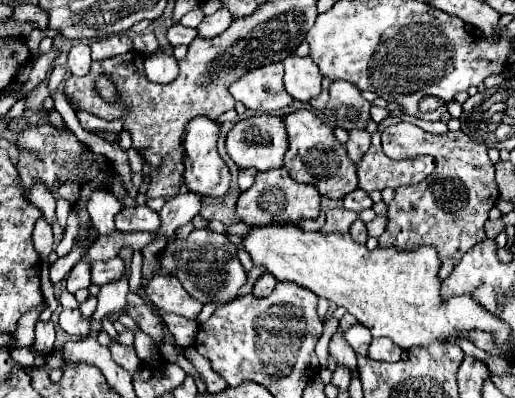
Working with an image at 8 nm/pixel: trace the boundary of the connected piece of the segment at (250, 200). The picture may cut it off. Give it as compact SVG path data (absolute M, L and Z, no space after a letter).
M284 167L264 171L256 175L254 185L240 193L238 203L236 203L236 215L240 221L248 225L284 225L284 223L294 223L298 219L316 219L320 213L320 193L314 185L304 185L294 181Z

